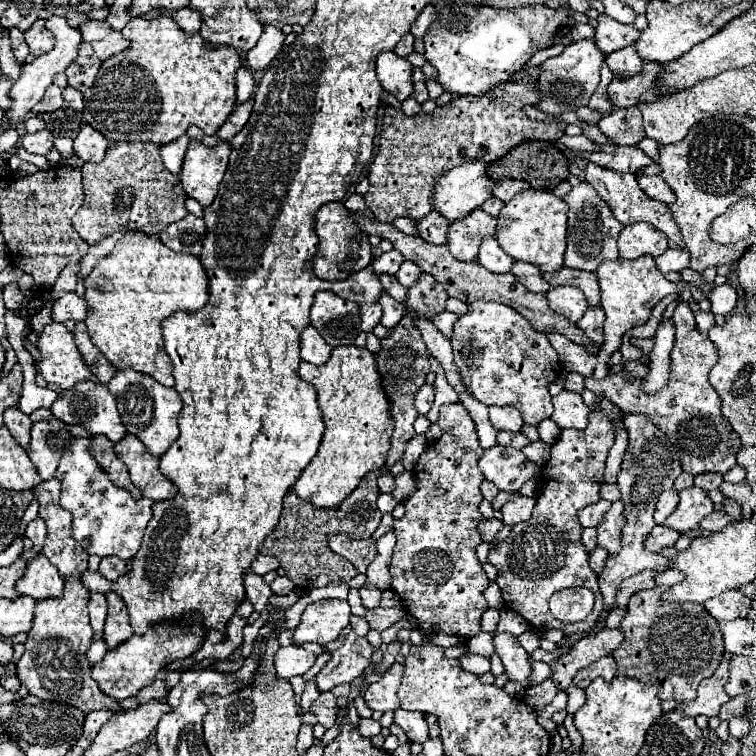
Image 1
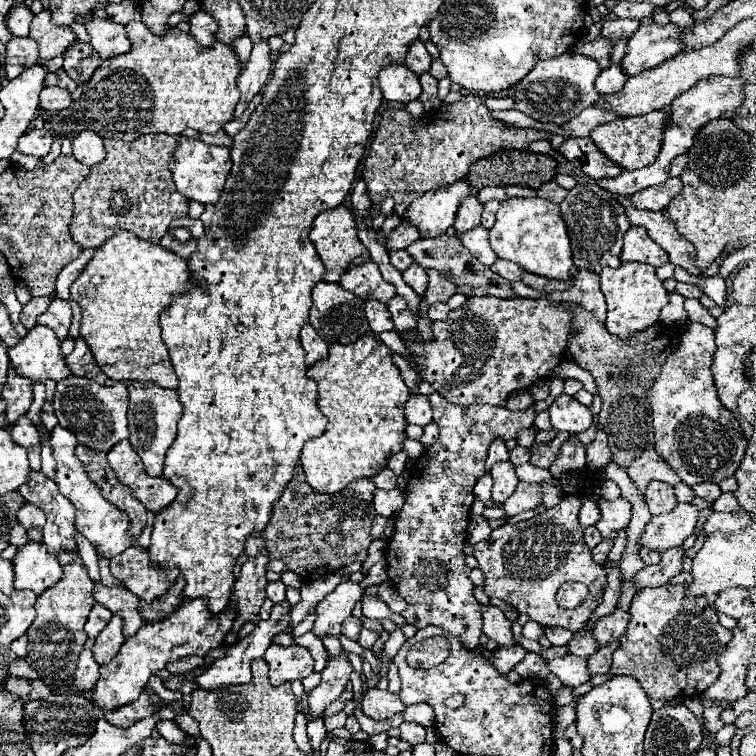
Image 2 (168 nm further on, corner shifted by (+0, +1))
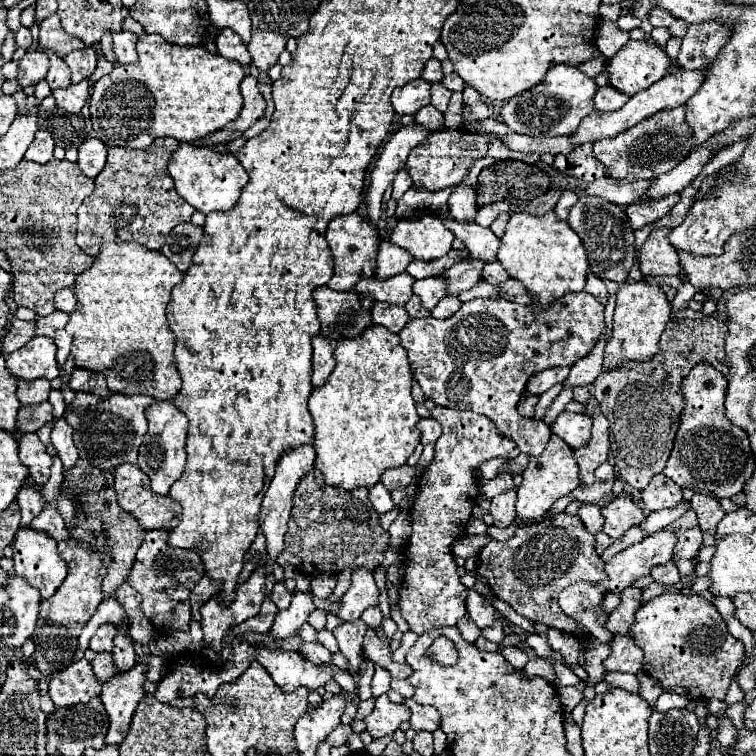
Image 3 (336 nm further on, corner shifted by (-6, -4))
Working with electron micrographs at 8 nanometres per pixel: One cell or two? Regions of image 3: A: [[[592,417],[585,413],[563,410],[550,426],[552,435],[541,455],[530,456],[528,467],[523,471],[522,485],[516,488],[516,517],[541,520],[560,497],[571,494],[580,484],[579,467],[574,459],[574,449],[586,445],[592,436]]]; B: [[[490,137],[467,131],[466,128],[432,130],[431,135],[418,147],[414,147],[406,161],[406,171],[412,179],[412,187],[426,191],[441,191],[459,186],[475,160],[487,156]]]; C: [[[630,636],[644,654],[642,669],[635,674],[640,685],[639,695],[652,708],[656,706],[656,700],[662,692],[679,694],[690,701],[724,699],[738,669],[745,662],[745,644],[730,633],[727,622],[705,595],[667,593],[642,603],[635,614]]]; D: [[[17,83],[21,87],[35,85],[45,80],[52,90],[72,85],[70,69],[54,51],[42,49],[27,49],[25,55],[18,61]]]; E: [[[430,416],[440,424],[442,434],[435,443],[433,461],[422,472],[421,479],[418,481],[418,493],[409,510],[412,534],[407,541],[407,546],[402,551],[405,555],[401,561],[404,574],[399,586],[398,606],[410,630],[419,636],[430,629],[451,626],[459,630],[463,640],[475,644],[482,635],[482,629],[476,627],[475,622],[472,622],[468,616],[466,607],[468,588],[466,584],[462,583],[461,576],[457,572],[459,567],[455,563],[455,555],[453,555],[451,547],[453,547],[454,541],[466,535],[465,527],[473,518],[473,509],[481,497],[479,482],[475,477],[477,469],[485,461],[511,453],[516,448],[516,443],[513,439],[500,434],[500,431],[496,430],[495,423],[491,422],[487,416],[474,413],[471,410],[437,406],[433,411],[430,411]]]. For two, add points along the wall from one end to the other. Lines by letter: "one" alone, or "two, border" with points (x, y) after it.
A: two, border (552, 434), (556, 434), (573, 450)
B: one
C: two, border (641, 670), (652, 676), (660, 684), (662, 691)
D: two, border (38, 49), (44, 50), (48, 57), (48, 69), (44, 79)
E: one

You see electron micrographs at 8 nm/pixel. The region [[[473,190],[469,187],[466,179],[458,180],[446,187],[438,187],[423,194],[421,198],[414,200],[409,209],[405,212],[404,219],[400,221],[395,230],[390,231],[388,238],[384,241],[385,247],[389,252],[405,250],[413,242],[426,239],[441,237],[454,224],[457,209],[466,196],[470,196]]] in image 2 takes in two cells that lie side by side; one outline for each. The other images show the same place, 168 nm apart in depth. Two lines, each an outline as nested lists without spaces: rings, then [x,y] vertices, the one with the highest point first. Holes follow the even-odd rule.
[[[466,179],[433,189],[409,205],[403,220],[421,233],[421,239],[441,237],[454,224],[462,200],[472,192]]]
[[[401,220],[399,226],[390,231],[384,243],[389,252],[394,252],[396,250],[405,250],[410,244],[420,239],[421,233],[418,233],[413,226]]]

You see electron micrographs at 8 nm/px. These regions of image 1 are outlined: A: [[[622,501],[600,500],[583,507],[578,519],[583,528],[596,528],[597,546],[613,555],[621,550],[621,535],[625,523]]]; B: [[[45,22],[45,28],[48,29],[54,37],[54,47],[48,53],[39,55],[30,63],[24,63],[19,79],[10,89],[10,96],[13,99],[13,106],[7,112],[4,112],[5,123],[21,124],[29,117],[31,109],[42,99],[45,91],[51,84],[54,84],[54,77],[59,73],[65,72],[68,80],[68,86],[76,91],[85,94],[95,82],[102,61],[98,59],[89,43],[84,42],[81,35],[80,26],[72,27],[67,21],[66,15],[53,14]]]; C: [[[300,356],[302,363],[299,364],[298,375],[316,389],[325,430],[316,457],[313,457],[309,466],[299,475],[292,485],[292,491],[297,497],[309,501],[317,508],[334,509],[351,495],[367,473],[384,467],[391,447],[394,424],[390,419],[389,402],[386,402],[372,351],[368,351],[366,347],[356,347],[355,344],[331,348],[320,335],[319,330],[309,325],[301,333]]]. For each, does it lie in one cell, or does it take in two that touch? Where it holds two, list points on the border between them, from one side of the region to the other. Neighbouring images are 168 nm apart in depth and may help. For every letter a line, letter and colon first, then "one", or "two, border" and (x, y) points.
A: two, border (612, 502), (604, 515), (596, 527)
B: two, border (83, 41), (78, 46), (75, 58), (64, 71)
C: two, border (332, 348), (328, 359), (322, 364), (302, 361)

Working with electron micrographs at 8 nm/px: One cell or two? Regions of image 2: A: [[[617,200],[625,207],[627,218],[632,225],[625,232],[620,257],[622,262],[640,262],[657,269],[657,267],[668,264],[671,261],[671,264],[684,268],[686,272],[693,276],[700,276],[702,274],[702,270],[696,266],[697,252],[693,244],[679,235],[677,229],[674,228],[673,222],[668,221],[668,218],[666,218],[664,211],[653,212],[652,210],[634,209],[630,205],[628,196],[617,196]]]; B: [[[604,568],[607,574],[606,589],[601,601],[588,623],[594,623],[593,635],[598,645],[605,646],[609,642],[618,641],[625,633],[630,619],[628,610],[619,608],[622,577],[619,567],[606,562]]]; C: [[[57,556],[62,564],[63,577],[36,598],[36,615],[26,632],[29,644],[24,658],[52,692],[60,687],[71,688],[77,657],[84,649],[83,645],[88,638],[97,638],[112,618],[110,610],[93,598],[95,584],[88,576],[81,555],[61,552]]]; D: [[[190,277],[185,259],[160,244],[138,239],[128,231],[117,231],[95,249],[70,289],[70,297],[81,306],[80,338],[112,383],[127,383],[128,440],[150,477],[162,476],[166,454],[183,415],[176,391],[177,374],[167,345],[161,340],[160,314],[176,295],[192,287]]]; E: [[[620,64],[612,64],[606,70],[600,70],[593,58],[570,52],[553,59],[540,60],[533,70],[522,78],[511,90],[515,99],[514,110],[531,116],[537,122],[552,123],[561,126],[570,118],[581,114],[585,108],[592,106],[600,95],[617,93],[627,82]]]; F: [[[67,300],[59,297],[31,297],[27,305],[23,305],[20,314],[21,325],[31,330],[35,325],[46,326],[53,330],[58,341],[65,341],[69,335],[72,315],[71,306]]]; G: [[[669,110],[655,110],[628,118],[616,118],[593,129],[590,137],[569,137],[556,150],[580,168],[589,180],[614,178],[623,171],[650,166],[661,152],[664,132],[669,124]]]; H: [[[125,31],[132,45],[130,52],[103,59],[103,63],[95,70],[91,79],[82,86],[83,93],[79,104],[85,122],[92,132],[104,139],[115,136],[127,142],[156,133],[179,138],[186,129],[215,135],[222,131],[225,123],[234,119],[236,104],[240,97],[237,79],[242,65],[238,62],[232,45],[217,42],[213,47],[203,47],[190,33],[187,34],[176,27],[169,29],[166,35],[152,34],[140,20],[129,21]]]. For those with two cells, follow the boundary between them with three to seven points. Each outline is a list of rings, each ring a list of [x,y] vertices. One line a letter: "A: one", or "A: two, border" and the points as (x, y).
A: two, border (632, 225), (644, 227), (647, 234), (665, 252), (669, 261)
B: two, border (617, 604), (610, 613), (603, 614), (593, 622)
C: two, border (95, 602), (86, 617), (83, 627), (88, 637)
D: two, border (127, 383), (131, 380), (151, 381), (163, 387), (175, 389)
E: two, border (601, 70), (593, 83), (594, 88), (600, 94)
F: two, border (54, 297), (36, 318), (37, 324)
G: two, border (590, 136), (592, 142), (610, 160), (614, 161), (624, 170)
H: one

